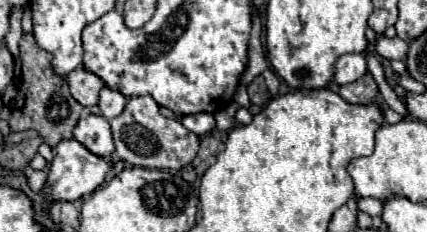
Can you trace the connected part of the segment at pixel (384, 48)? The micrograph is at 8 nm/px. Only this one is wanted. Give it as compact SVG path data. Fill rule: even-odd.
M380 36L378 38L378 44L376 44L376 50L382 58L388 58L388 60L404 60L406 58L406 52L408 52L408 44L402 40L402 38L386 38L386 36Z

